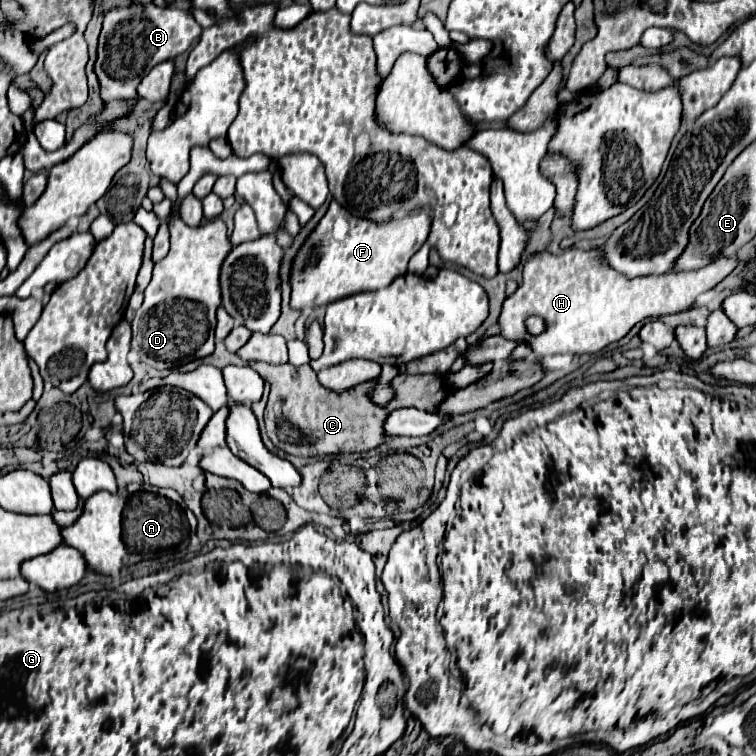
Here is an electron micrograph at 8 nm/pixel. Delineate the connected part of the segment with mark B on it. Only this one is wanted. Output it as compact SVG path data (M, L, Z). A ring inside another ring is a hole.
M139 4L127 8L113 8L105 14L103 30L99 36L99 54L95 62L95 74L101 82L101 98L107 102L99 114L99 122L125 116L133 102L111 102L111 100L133 100L137 96L137 84L141 78L159 62L173 60L183 54L193 42L199 40L203 28L185 10L157 8L155 4Z

